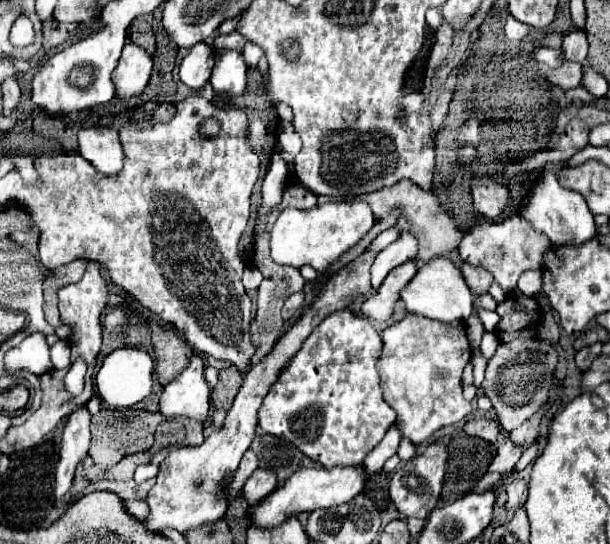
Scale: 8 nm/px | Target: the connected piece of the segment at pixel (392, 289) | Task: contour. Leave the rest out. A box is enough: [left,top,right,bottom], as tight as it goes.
[362,262,418,322]

